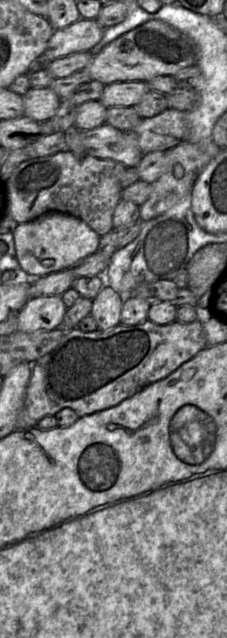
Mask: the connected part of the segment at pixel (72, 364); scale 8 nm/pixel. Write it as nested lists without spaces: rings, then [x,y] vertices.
[[[147,319],[137,325],[119,324],[108,330],[68,330],[55,349],[32,364],[32,375],[27,385],[24,405],[18,416],[17,430],[34,427],[43,417],[55,415],[64,408],[71,408],[82,417],[115,406],[146,386],[167,377],[207,346],[202,319],[191,323],[175,320],[166,325],[159,325]]]

